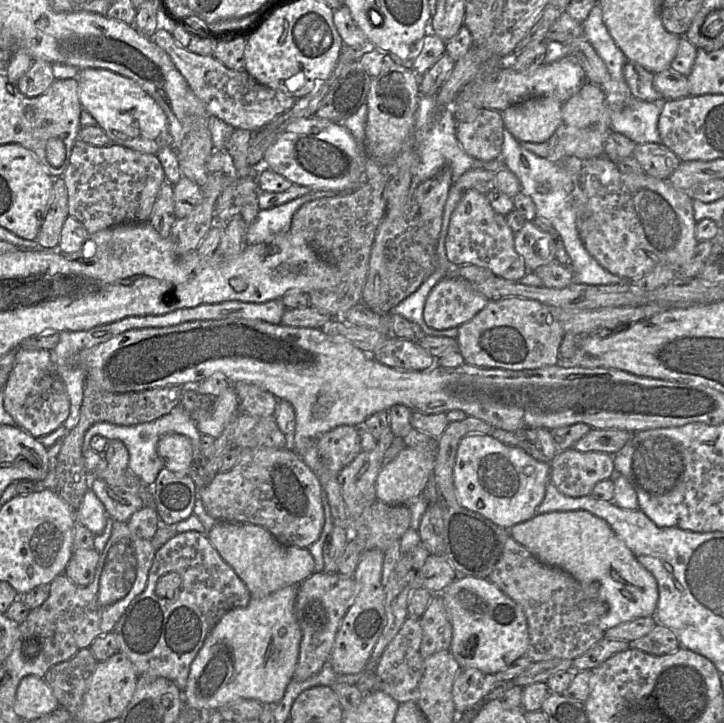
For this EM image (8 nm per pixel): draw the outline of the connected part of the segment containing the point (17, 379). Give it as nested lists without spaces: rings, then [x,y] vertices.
[[[18,347],[13,368],[3,391],[6,412],[17,426],[36,439],[62,426],[69,416],[69,398],[63,381],[55,372],[49,350]]]

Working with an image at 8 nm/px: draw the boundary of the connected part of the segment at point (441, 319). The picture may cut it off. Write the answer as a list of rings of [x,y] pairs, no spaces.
[[[447,276],[430,291],[423,317],[435,330],[458,328],[482,311],[488,302],[470,281]]]

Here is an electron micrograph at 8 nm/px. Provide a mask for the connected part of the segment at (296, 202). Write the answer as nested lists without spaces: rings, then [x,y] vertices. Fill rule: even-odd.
[[[313,191],[273,209],[260,210],[246,229],[246,244],[271,241],[276,236],[288,233],[294,213],[303,204],[334,194],[331,191]]]

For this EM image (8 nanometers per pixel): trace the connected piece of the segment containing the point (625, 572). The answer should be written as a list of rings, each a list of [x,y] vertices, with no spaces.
[[[584,510],[548,512],[536,514],[531,519],[514,525],[509,531],[510,536],[541,563],[566,571],[582,585],[586,593],[597,595],[606,603],[607,612],[599,622],[604,632],[635,618],[655,616],[658,602],[658,585],[655,577],[638,562],[624,541],[603,519]]]

